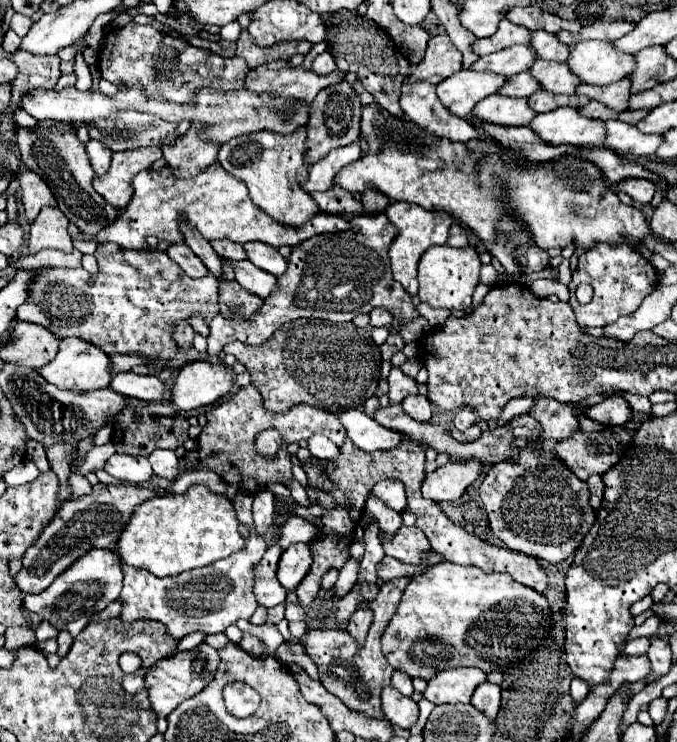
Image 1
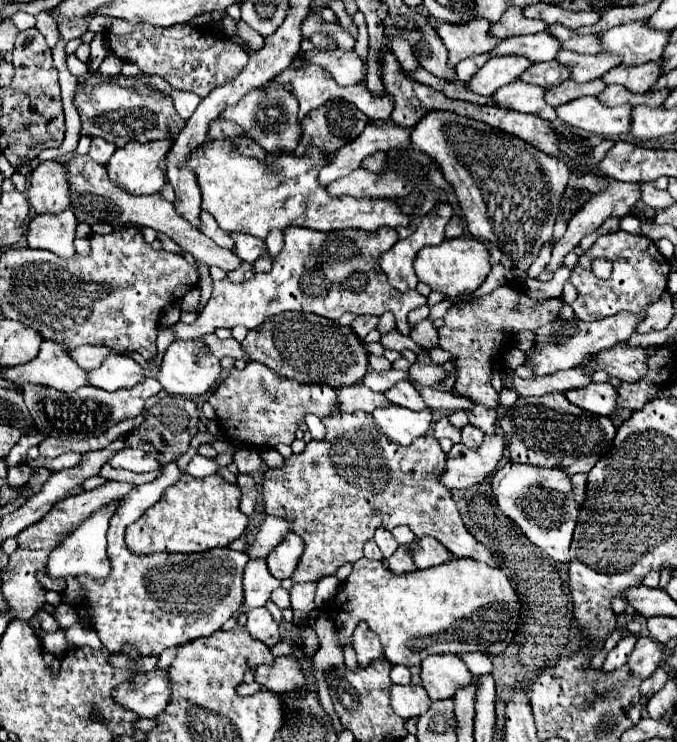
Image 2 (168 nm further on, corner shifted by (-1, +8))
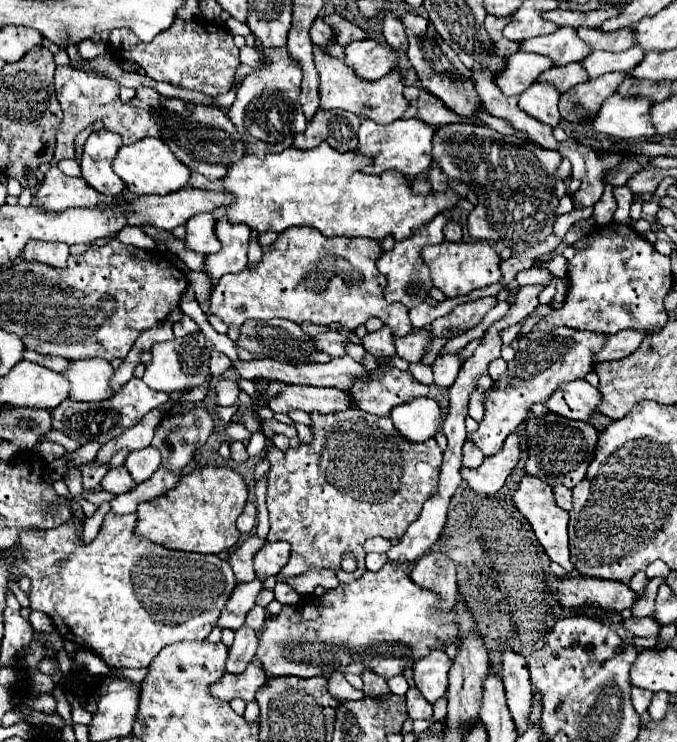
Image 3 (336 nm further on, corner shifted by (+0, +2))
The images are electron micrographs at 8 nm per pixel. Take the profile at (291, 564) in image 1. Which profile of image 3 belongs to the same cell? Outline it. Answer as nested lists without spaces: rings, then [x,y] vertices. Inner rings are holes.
[[[266,542],[262,546],[262,550],[258,550],[258,554],[254,556],[254,572],[256,578],[268,578],[268,576],[276,576],[282,566],[288,562],[290,558],[290,544],[286,542]]]

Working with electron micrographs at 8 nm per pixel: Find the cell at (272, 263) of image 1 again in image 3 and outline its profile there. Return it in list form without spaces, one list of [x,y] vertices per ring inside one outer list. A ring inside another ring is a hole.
[[[222,216],[216,220],[214,232],[222,248],[216,254],[206,256],[206,268],[202,266],[202,270],[210,278],[222,278],[224,274],[242,272],[248,264],[250,228],[242,224],[226,222],[226,216]]]

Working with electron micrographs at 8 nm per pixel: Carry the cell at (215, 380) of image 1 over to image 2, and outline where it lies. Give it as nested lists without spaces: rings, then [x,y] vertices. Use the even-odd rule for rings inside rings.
[[[177,340],[177,342],[173,342],[163,356],[161,372],[157,376],[157,380],[161,382],[161,386],[167,394],[185,396],[185,398],[203,396],[207,390],[211,390],[219,382],[219,378],[221,378],[221,364],[201,340]]]

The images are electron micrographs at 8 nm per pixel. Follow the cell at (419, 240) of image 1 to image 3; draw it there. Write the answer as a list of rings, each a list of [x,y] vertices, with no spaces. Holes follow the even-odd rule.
[[[438,214],[434,220],[422,224],[410,238],[398,242],[390,252],[384,252],[378,262],[376,262],[376,268],[386,276],[388,284],[384,288],[384,298],[386,302],[400,302],[404,304],[408,310],[422,304],[426,298],[428,298],[428,290],[434,286],[430,282],[430,270],[428,266],[422,262],[422,248],[428,246],[428,244],[440,244],[444,242],[444,234],[442,234],[442,228],[446,224],[446,216],[444,214]]]

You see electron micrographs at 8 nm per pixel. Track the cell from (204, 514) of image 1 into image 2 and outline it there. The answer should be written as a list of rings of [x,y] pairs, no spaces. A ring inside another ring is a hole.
[[[185,474],[175,486],[165,490],[157,504],[147,508],[145,514],[127,528],[127,548],[143,556],[149,552],[191,554],[229,546],[245,532],[249,522],[249,518],[239,510],[239,502],[239,486],[225,482],[219,474],[207,478],[193,478]]]

